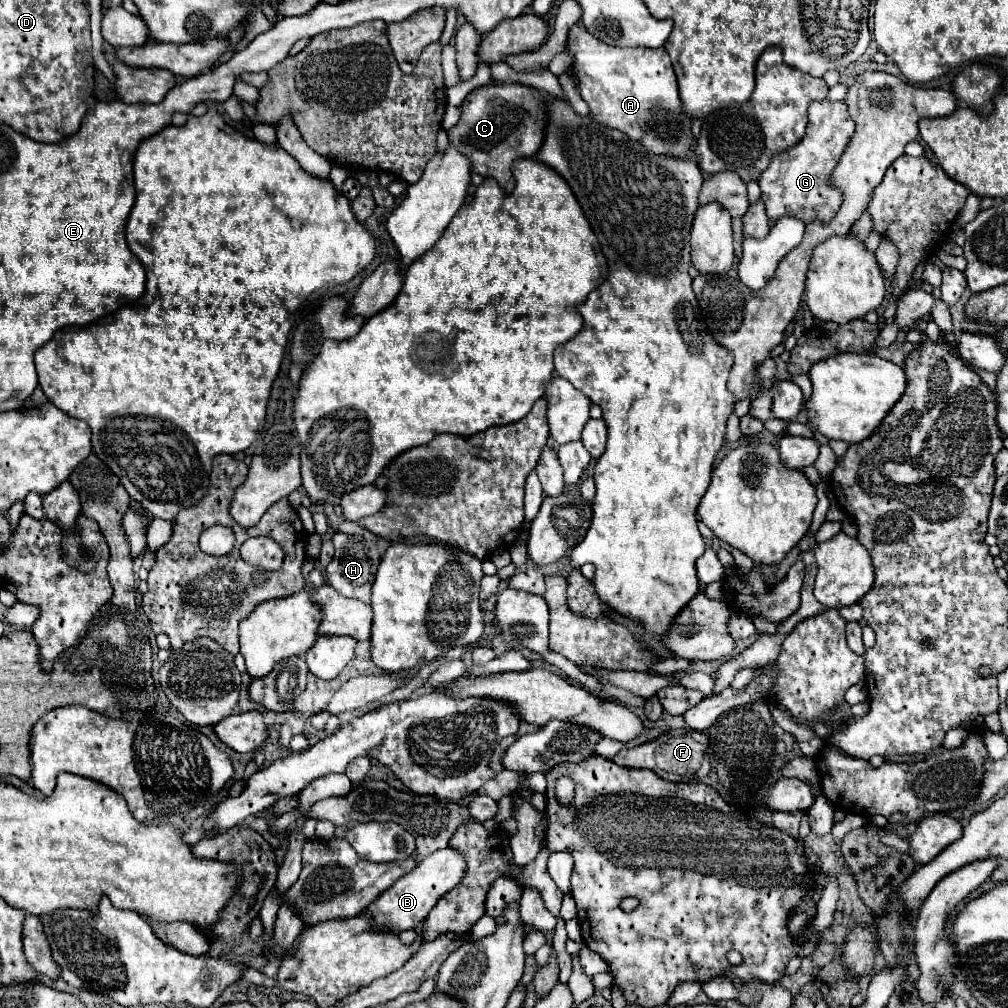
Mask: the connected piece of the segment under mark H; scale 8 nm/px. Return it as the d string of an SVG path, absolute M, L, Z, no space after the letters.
M334 533L332 543L336 553L332 563L326 567L326 583L332 585L344 597L354 597L364 603L370 603L370 589L382 557L380 547L376 545L376 541L368 541L360 535L344 535L344 533Z

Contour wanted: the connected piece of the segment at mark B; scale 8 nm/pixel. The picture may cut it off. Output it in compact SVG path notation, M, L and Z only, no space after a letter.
M446 847L442 851L436 851L430 857L426 857L414 871L410 871L408 875L398 879L386 893L382 893L366 909L366 913L374 915L376 925L380 925L382 929L388 929L392 933L400 933L400 931L418 927L428 917L430 909L438 903L438 899L460 885L464 873L466 873L466 859L462 853L458 853L458 849Z

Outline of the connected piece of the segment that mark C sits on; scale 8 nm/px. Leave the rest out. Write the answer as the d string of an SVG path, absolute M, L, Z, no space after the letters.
M484 85L470 93L462 103L462 117L456 127L448 131L452 145L456 145L464 155L472 159L474 173L482 177L494 177L506 195L514 189L514 179L510 173L512 163L524 157L524 131L530 131L530 157L540 149L544 129L544 95L526 85Z

